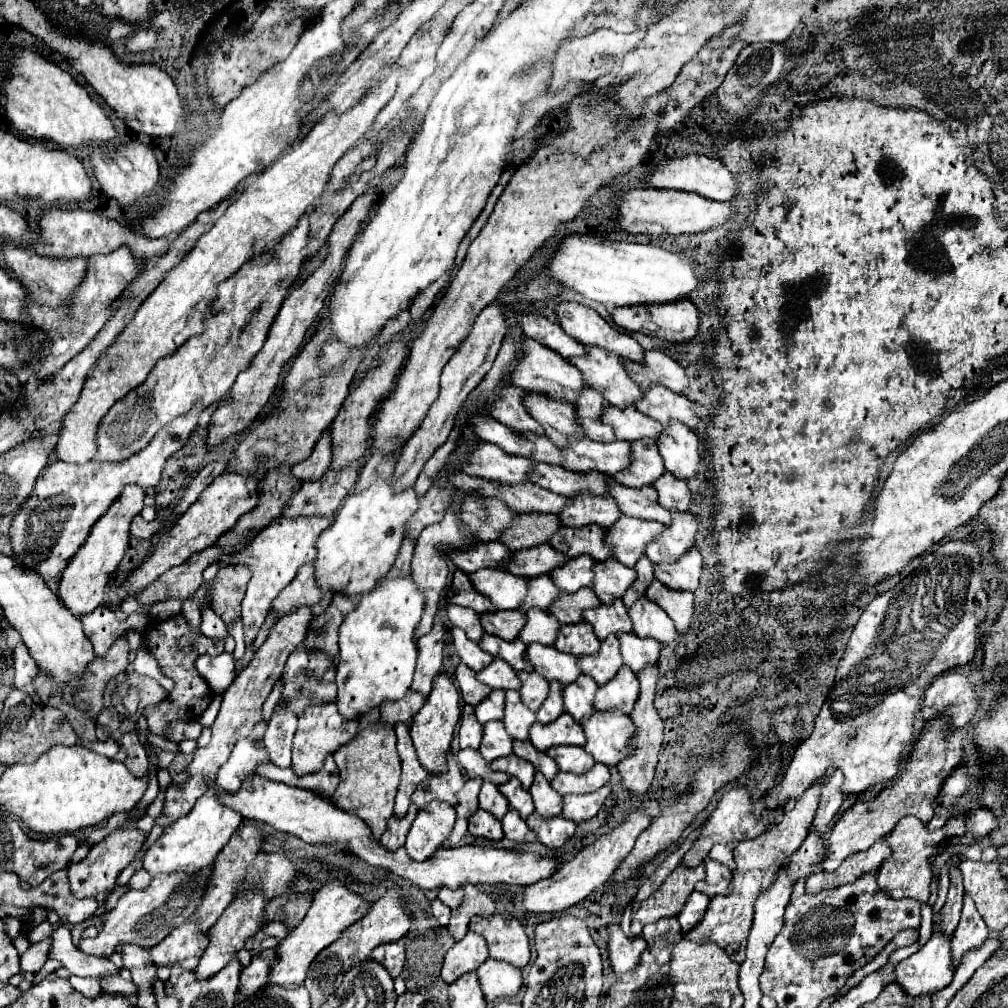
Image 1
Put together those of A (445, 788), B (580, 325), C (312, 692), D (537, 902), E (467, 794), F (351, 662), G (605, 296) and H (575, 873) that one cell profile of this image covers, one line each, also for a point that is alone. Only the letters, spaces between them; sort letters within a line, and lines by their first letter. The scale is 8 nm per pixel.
A
B
C
D H
E
F
G

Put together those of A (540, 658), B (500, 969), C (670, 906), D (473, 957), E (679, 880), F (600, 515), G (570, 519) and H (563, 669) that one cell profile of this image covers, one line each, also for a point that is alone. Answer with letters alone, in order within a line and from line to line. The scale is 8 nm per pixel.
A H
B
C E
D
F G

